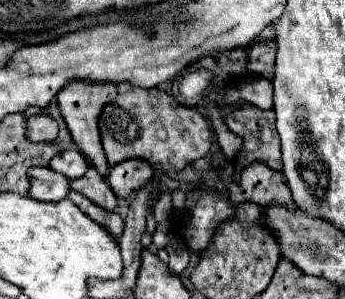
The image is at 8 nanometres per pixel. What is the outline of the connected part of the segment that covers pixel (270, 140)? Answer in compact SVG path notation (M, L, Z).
M244 105L226 117L230 131L244 139L244 145L236 159L242 163L264 161L276 171L282 169L280 159L280 139L274 127L274 111L262 111L256 105Z

